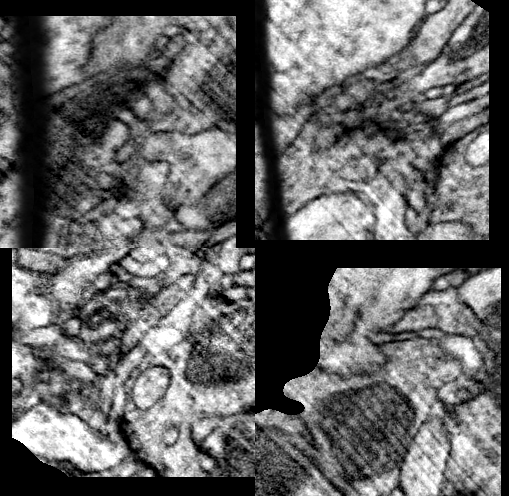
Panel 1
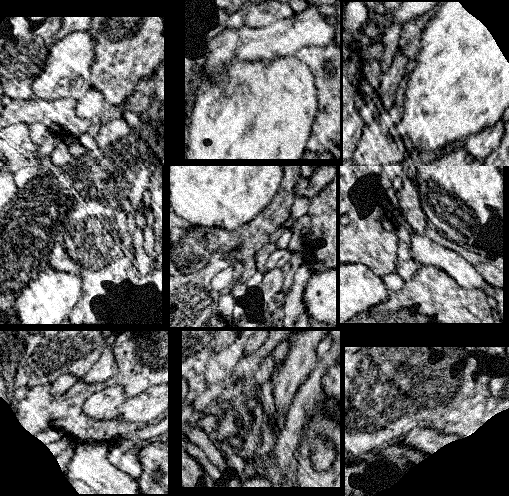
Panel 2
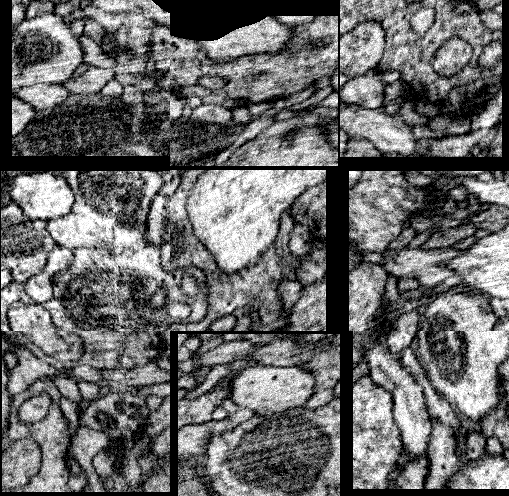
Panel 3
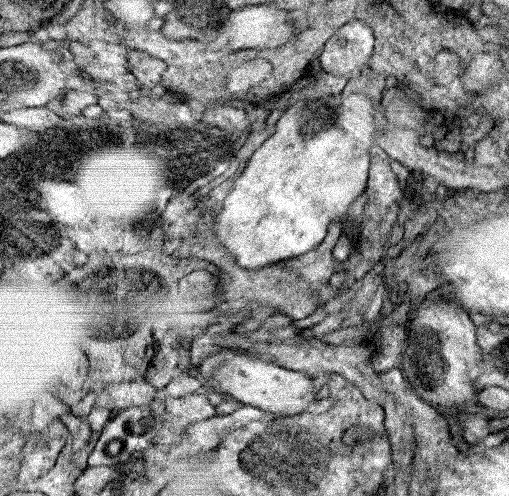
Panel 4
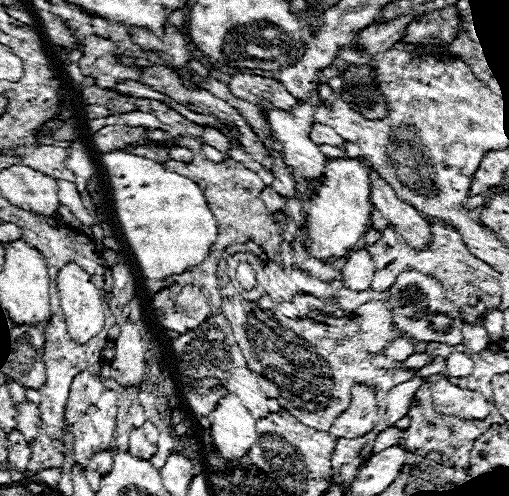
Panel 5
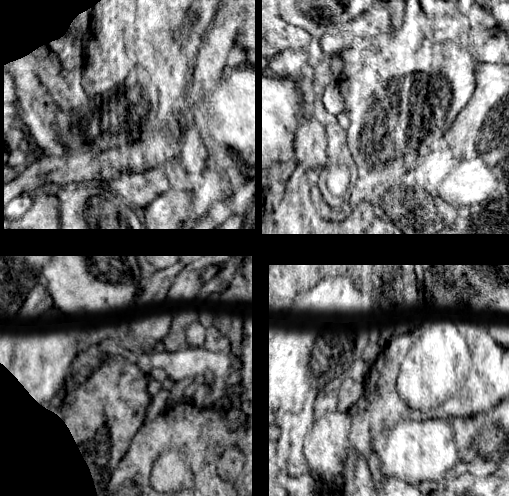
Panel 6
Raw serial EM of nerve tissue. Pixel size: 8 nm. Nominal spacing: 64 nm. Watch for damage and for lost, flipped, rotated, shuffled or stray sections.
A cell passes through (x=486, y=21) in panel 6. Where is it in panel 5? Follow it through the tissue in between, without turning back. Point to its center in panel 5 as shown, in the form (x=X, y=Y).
(x=399, y=396)

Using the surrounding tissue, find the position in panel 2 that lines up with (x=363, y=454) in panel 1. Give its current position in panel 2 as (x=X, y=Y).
(x=382, y=392)

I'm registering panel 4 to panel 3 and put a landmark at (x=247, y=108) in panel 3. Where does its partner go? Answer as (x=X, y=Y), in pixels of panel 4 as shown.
(x=256, y=105)

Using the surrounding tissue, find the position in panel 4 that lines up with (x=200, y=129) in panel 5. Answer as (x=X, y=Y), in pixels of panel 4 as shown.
(x=360, y=277)

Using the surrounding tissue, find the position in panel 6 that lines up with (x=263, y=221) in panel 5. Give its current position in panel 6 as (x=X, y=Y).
(x=294, y=192)

